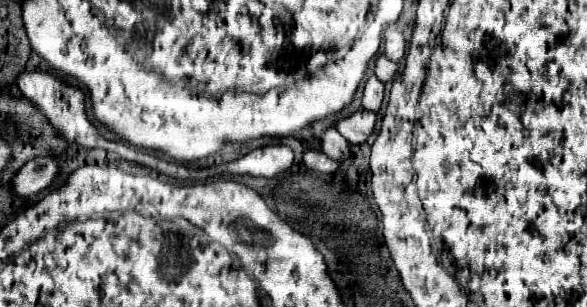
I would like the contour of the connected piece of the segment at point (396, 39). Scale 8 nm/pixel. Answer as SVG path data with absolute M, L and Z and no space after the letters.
M386 29L384 31L384 55L390 59L390 61L400 61L404 57L404 51L406 51L406 39L400 31L390 31Z

